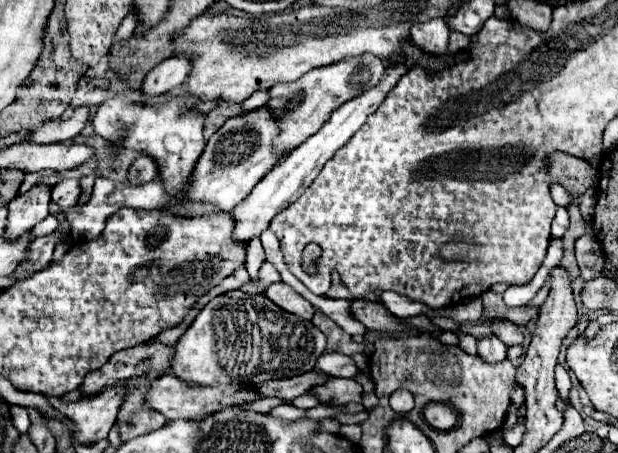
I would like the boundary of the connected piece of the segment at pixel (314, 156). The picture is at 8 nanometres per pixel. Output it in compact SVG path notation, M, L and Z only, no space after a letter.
M396 64L390 66L386 70L386 80L382 80L382 84L378 84L378 88L372 88L370 92L364 92L362 96L342 104L338 110L332 112L330 120L316 132L310 136L310 140L302 142L298 148L294 148L280 164L276 164L260 182L258 188L254 188L254 192L250 192L250 196L238 206L234 208L230 214L236 220L236 232L234 238L236 240L250 240L254 236L260 236L262 230L268 228L270 220L282 212L282 208L290 206L294 200L298 200L298 196L312 184L312 180L320 174L320 168L336 154L336 150L340 150L352 136L356 130L360 130L360 126L366 122L366 118L376 112L378 104L386 98L386 92L390 92L390 88L394 88L394 84L398 84L400 76L406 74L408 68L404 64Z

